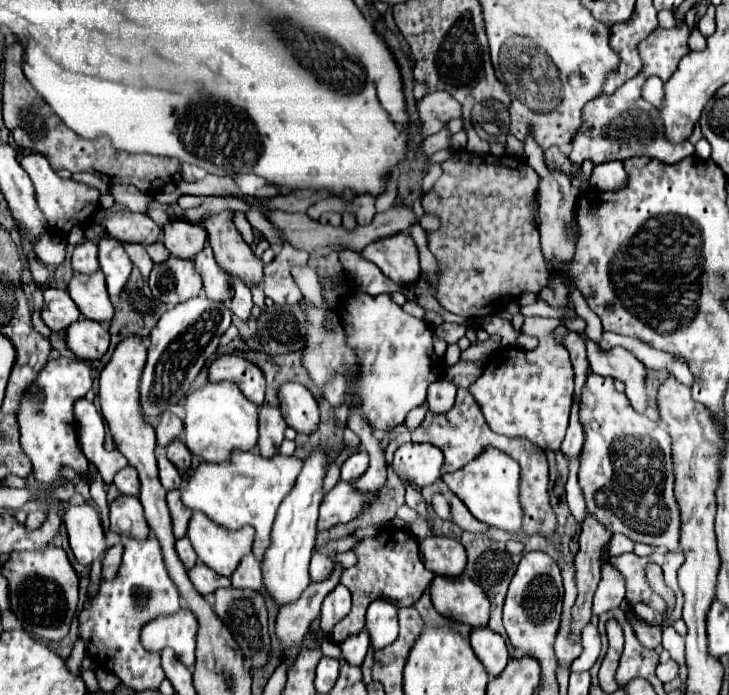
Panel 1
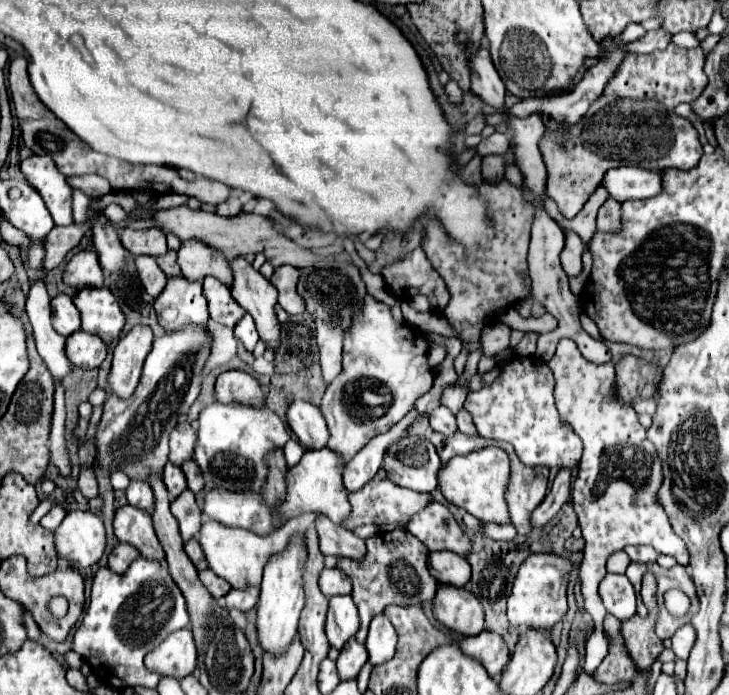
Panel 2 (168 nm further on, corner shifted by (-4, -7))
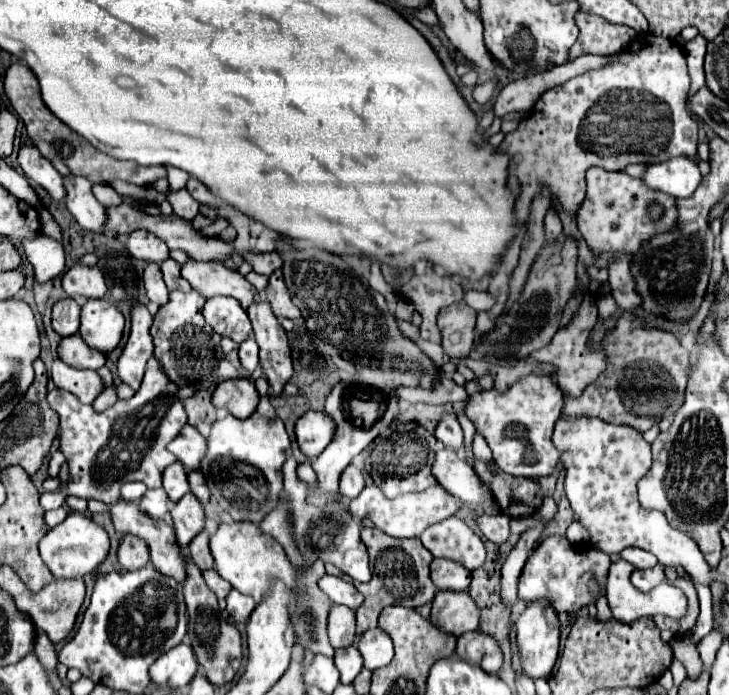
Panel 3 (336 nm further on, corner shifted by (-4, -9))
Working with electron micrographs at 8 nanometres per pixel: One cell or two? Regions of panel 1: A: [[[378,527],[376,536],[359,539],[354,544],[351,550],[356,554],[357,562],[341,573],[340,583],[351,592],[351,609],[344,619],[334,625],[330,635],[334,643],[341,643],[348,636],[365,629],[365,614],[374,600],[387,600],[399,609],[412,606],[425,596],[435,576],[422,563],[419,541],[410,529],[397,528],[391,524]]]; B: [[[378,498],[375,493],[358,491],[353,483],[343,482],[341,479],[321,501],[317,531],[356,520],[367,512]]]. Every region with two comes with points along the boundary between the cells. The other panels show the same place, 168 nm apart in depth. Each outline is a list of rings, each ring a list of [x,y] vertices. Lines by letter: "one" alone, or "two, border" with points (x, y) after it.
A: one
B: one

